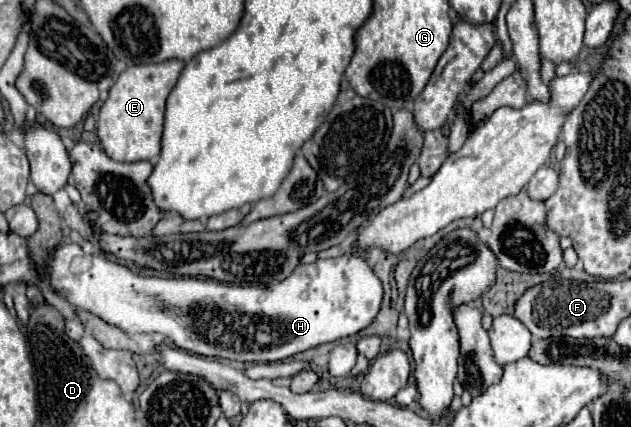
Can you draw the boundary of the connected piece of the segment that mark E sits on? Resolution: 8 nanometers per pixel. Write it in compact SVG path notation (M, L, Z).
M166 60L160 64L142 64L126 68L114 86L106 102L100 108L96 132L100 144L108 156L120 162L156 160L160 156L160 136L164 124L164 104L168 92L176 86L176 80L184 68L182 60Z

